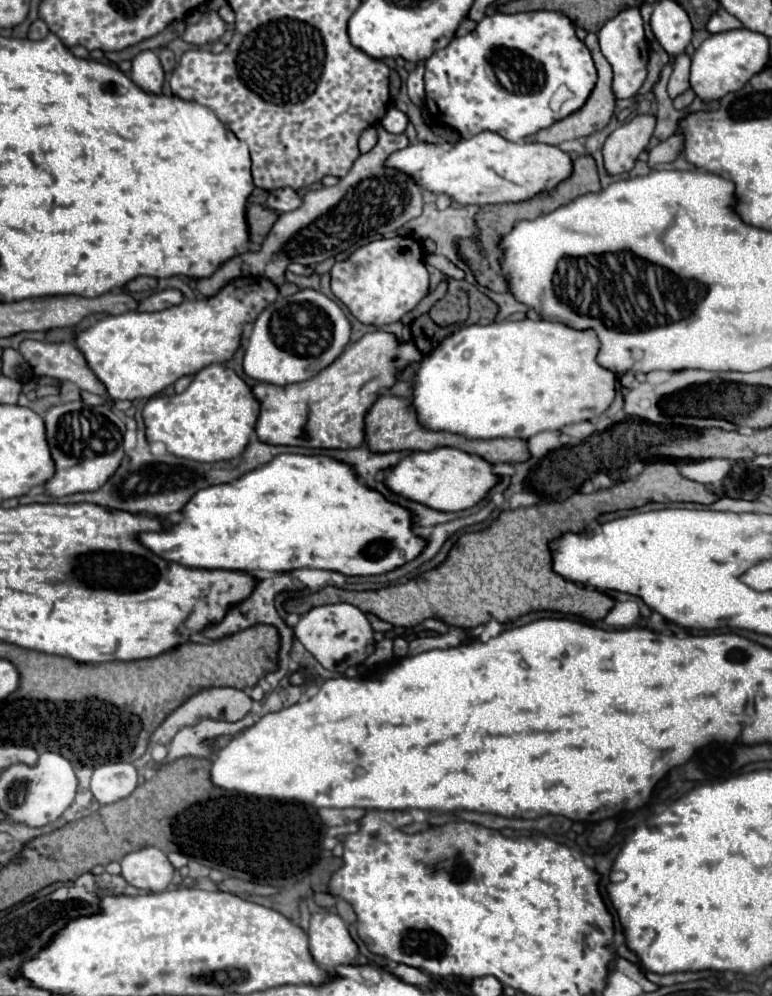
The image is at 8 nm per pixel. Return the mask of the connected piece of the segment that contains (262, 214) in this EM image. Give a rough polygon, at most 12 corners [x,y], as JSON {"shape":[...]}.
{"shape":[[250,203],[246,219],[252,251],[258,251],[278,213]]}

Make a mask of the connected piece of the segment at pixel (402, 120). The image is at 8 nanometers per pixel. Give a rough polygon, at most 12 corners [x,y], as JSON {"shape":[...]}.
{"shape":[[390,107],[380,125],[388,133],[404,133],[408,117]]}

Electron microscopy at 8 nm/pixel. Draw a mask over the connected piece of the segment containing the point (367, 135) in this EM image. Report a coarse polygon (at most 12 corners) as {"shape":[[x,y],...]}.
{"shape":[[371,126],[359,139],[361,153],[369,152],[376,144],[378,135]]}

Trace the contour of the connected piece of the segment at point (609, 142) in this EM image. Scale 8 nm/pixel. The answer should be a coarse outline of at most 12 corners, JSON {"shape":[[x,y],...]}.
{"shape":[[638,115],[604,143],[608,175],[634,167],[652,137],[656,119]]}

